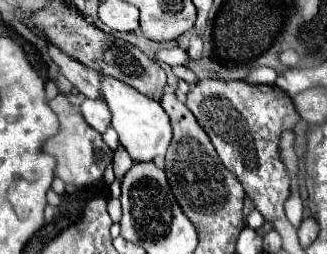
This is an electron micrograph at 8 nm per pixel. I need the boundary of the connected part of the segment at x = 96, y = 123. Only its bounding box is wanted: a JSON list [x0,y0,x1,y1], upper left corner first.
[81,99,111,133]

